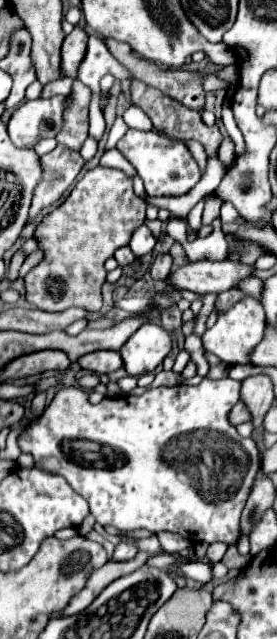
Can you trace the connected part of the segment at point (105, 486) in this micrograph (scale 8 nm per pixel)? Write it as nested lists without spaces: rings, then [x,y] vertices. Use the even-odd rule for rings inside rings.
[[[230,377],[220,381],[204,379],[196,387],[174,385],[148,389],[142,395],[106,397],[98,405],[88,401],[88,393],[82,387],[60,387],[44,415],[22,429],[18,447],[22,453],[32,455],[38,467],[42,459],[56,457],[60,467],[48,471],[62,475],[70,487],[90,503],[90,513],[102,527],[114,527],[118,531],[146,529],[150,533],[170,531],[192,543],[222,541],[232,545],[238,539],[240,511],[260,469],[256,443],[240,437],[228,419],[238,399],[240,381]]]

